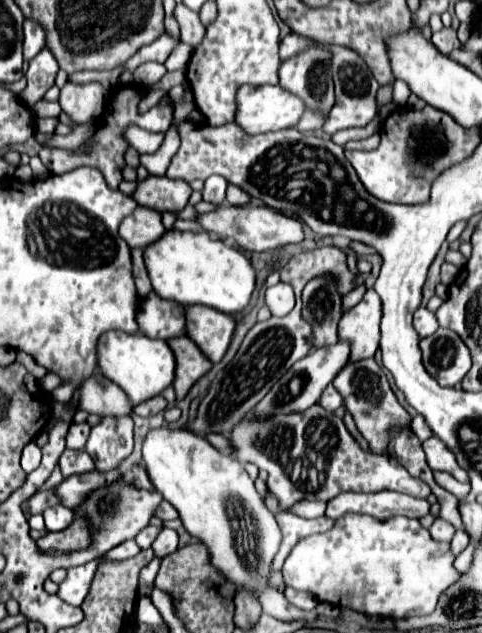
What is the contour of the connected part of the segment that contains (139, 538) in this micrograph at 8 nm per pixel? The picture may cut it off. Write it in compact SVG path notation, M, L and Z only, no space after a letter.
M147 526L147 528L143 528L143 530L135 536L135 542L139 544L139 548L151 548L151 544L153 544L155 536L159 534L159 530L161 530L161 528L157 528L157 526Z

